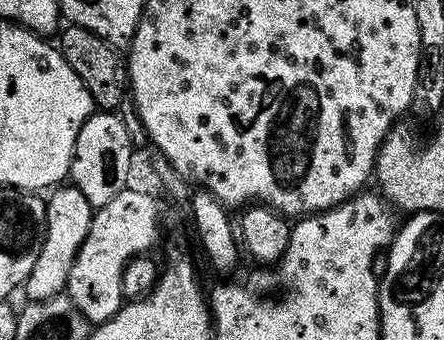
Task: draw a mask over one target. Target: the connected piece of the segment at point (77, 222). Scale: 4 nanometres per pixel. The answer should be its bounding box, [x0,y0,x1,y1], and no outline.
[23,184,93,302]

